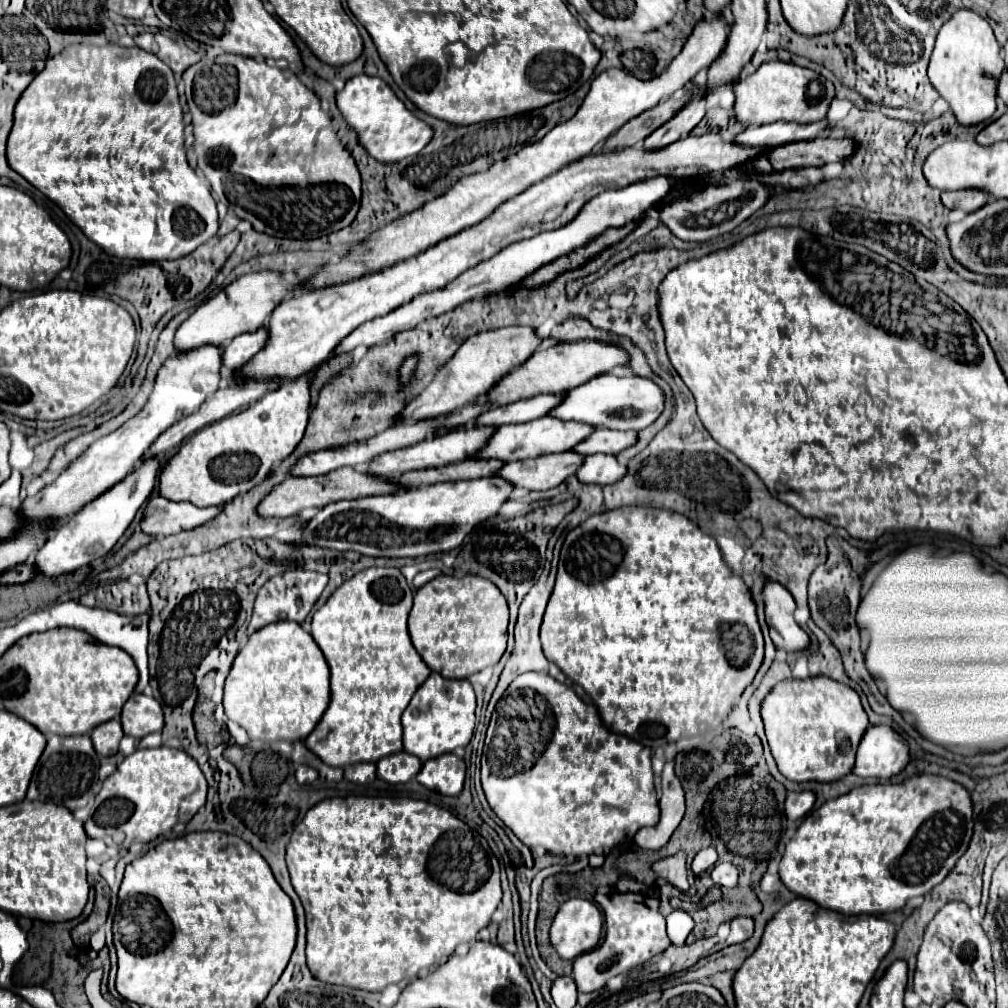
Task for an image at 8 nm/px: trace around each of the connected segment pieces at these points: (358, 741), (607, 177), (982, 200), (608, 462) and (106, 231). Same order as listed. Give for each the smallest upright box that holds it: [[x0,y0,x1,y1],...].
[[305,567,431,767],[241,135,761,379],[941,189,987,213],[577,453,627,485],[7,43,217,261]]

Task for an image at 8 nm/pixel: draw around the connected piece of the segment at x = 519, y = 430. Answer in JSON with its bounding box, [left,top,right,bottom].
[475,417,597,461]

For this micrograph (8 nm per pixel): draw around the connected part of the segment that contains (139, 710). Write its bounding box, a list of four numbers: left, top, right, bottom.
[121,693,163,739]

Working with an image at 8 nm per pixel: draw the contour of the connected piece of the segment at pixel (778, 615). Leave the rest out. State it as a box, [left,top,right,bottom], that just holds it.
[765,581,811,653]

